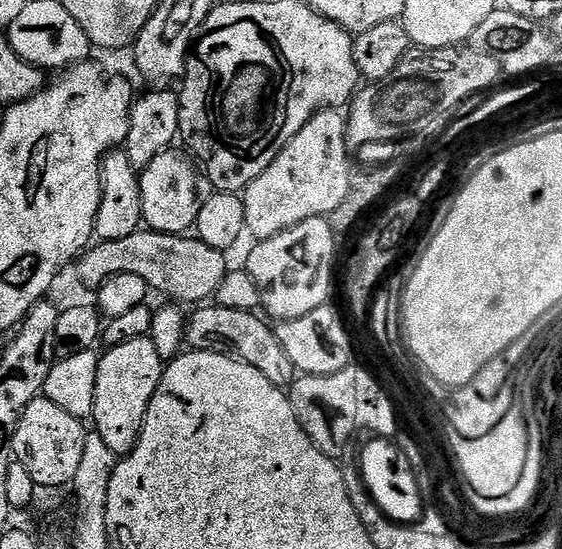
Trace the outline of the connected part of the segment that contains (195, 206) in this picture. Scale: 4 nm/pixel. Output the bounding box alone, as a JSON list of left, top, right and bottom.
[140,150,213,235]

